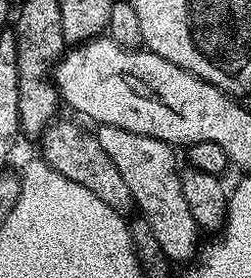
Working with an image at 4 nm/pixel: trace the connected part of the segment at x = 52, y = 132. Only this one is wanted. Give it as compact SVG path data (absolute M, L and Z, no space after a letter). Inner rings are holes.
M56 120L43 131L41 141L43 141L42 161L49 163L57 172L61 172L61 176L69 176L73 184L82 184L89 188L89 192L93 192L97 200L105 200L109 208L113 208L121 215L126 215L127 209L135 206L133 196L117 169L117 164L109 160L105 148L101 148L98 137L92 131L90 134L85 127L78 126L75 122Z

